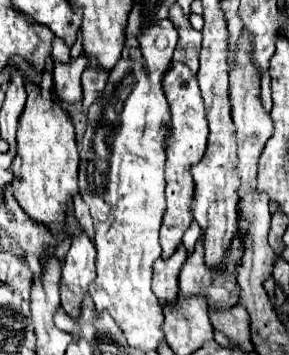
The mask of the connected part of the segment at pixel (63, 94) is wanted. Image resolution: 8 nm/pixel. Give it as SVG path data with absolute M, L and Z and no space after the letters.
M84 52L78 58L70 58L70 62L54 60L54 92L62 102L82 100L80 76L88 66L90 58Z

